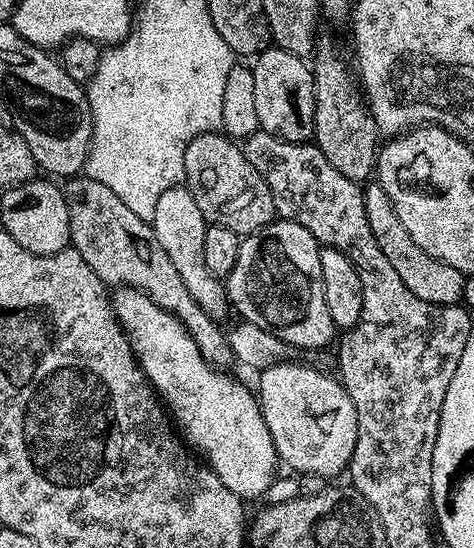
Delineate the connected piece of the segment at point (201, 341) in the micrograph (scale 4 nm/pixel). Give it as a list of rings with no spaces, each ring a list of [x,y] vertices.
[[[71,177],[62,184],[62,189],[69,209],[71,247],[85,257],[85,265],[89,265],[108,288],[132,287],[144,291],[154,303],[161,305],[161,309],[173,313],[183,322],[207,363],[220,369],[230,368],[235,363],[235,354],[229,349],[224,328],[219,328],[220,324],[193,301],[193,293],[185,289],[177,265],[173,265],[169,253],[161,249],[161,241],[157,241],[150,222],[137,217],[137,213],[133,213],[109,185],[101,185],[101,181]]]

